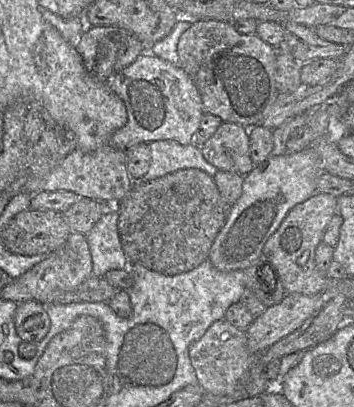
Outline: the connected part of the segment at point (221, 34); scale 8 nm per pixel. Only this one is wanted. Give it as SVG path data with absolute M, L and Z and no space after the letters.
M198 20L180 36L177 53L179 67L188 74L200 93L204 113L246 129L261 126L265 110L279 95L275 80L277 48L256 34L237 32L230 23Z

